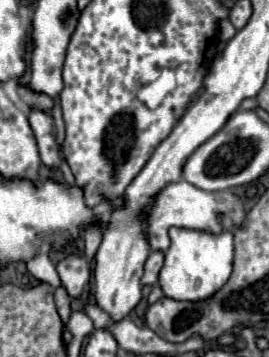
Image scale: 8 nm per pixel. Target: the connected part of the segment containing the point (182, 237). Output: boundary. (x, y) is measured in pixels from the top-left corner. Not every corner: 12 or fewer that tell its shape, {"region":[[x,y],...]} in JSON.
{"region":[[172,228],[158,286],[208,300],[232,274],[232,232]]}

